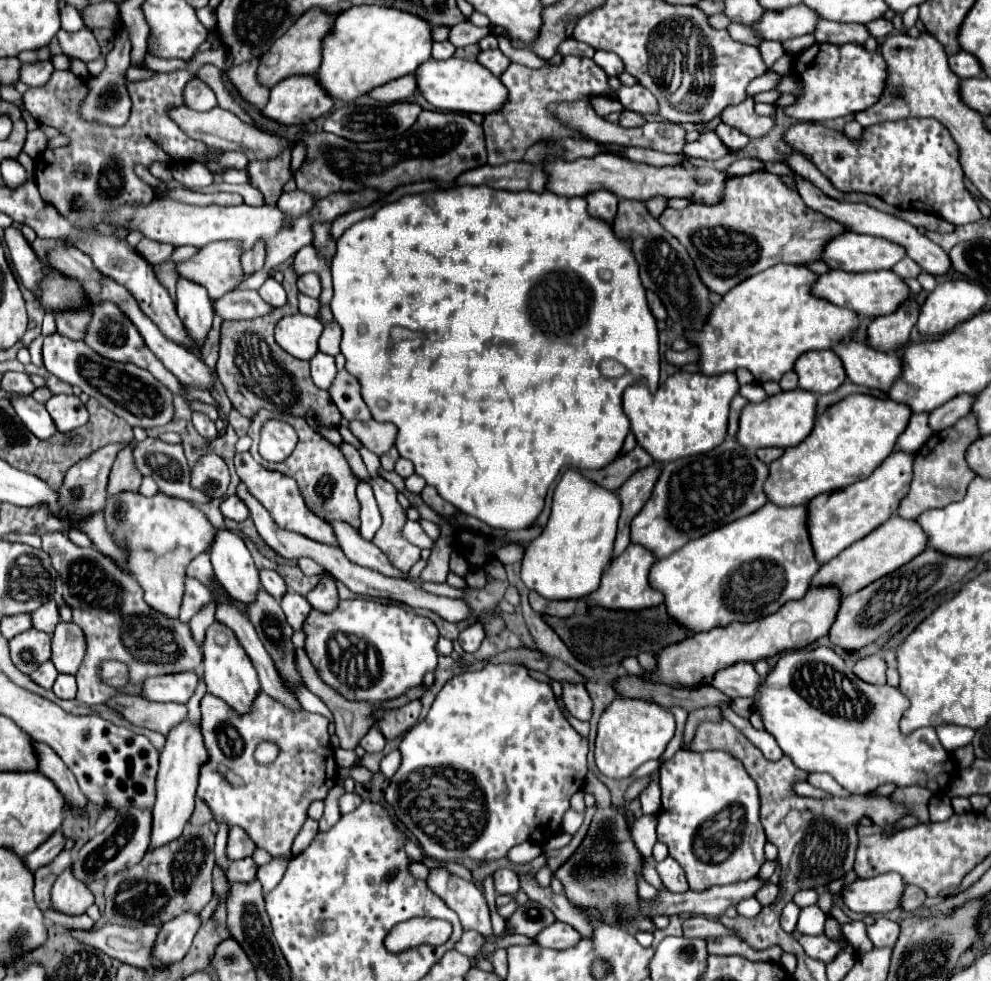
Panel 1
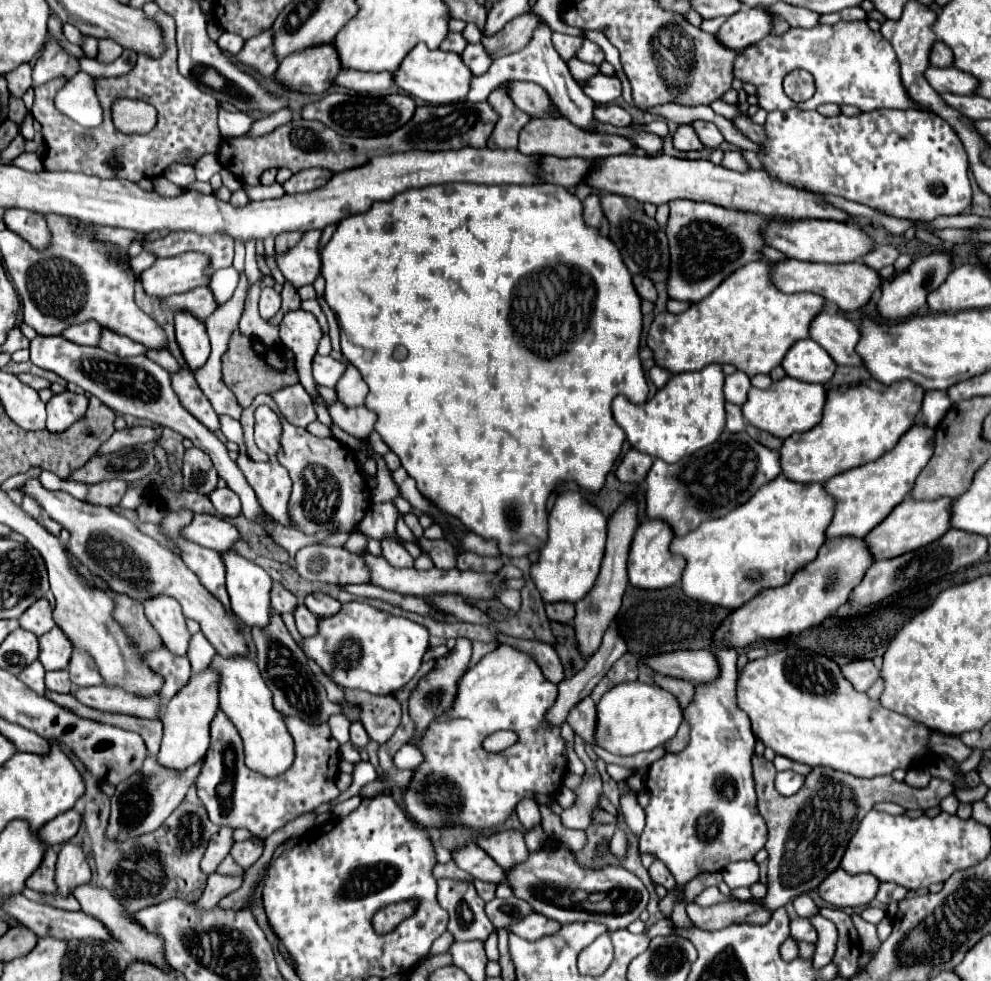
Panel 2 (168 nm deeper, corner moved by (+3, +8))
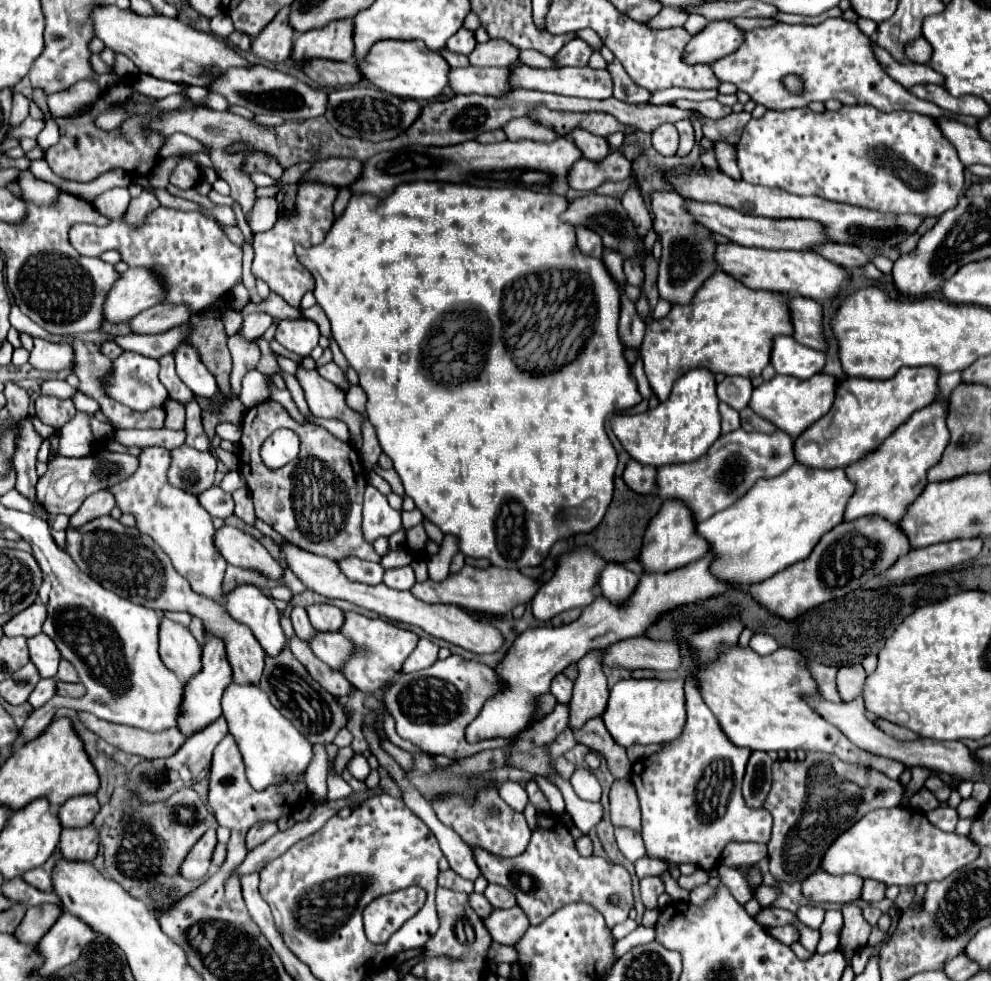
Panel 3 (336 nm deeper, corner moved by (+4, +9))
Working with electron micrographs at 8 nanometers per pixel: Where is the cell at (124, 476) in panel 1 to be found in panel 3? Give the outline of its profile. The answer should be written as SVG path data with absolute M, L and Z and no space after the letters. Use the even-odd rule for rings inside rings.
M108 491L92 493L92 495L82 503L82 507L70 517L68 527L78 529L78 527L82 527L84 523L88 523L88 521L92 521L92 519L98 519L98 517L102 517L102 515L110 515L110 511L112 511L114 505L116 505L116 501L112 501L112 493L108 493Z

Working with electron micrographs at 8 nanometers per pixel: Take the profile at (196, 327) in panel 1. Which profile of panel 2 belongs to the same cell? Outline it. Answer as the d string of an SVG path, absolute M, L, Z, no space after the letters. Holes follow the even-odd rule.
M185 310L175 314L175 336L191 370L197 370L209 358L209 336L203 320Z

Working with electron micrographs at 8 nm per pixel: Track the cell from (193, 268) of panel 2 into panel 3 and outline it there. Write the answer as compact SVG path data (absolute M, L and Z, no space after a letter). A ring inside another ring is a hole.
M128 269L108 291L102 315L108 323L124 323L156 303L160 303L160 281L148 269Z

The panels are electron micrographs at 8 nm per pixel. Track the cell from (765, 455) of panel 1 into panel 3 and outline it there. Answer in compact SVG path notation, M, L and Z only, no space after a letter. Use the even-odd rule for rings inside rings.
M750 407L740 411L740 419L742 419L742 427L746 431L760 431L760 433L774 433L776 431L776 427L770 421L758 417Z

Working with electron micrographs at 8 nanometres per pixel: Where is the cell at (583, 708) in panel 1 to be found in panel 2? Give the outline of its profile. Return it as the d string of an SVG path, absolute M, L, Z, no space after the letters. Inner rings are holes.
M587 696L579 704L575 704L569 714L567 722L573 728L575 734L579 734L585 742L593 742L593 730L595 730L595 702Z

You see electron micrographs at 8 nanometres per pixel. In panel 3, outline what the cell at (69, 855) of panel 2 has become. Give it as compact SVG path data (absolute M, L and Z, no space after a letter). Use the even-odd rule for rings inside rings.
M94 825L64 829L60 837L60 851L64 859L88 859L98 855L98 831Z

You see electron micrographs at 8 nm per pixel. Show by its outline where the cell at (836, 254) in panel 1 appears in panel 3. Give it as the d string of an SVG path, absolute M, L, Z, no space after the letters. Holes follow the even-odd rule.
M694 199L684 201L686 211L694 217L694 221L708 231L722 235L730 239L732 243L744 245L744 247L762 247L762 249L794 249L794 251L808 251L812 245L826 243L824 241L824 231L820 225L814 221L796 221L796 219L784 219L784 221L774 221L774 219L764 219L764 217L752 217L744 215L736 209L718 205L718 203L700 203Z

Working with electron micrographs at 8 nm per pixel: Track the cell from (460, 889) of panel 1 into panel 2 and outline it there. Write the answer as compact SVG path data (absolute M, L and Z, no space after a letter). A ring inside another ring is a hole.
M439 878L437 900L449 912L447 930L455 940L487 940L493 924L485 914L485 902L471 882Z

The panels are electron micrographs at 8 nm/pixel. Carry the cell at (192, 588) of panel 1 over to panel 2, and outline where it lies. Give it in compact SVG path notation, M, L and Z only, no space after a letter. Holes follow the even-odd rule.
M27 478L25 484L17 490L23 496L33 498L39 508L43 508L55 522L71 532L67 550L71 550L71 554L75 554L85 566L89 566L93 574L105 578L105 582L109 582L113 590L129 594L141 602L145 602L145 598L151 598L153 594L169 594L183 606L185 618L197 620L201 624L201 632L221 656L249 654L245 636L237 630L233 618L225 614L223 604L215 596L211 596L205 586L201 586L199 578L185 566L179 556L153 542L153 538L141 534L127 518L119 516L107 506L77 500L63 490L45 490L39 478Z

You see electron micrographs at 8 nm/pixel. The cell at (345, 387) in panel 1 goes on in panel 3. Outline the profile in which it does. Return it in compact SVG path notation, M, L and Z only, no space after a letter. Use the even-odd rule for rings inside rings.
M350 387L348 393L346 393L346 403L350 409L358 411L358 413L364 413L364 407L366 407L366 393L362 391L362 387Z

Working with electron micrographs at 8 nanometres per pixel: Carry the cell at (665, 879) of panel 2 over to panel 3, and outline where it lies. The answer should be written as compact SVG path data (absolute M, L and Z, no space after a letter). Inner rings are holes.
M660 877L640 879L640 895L646 909L658 909L658 897L664 893L664 883Z

